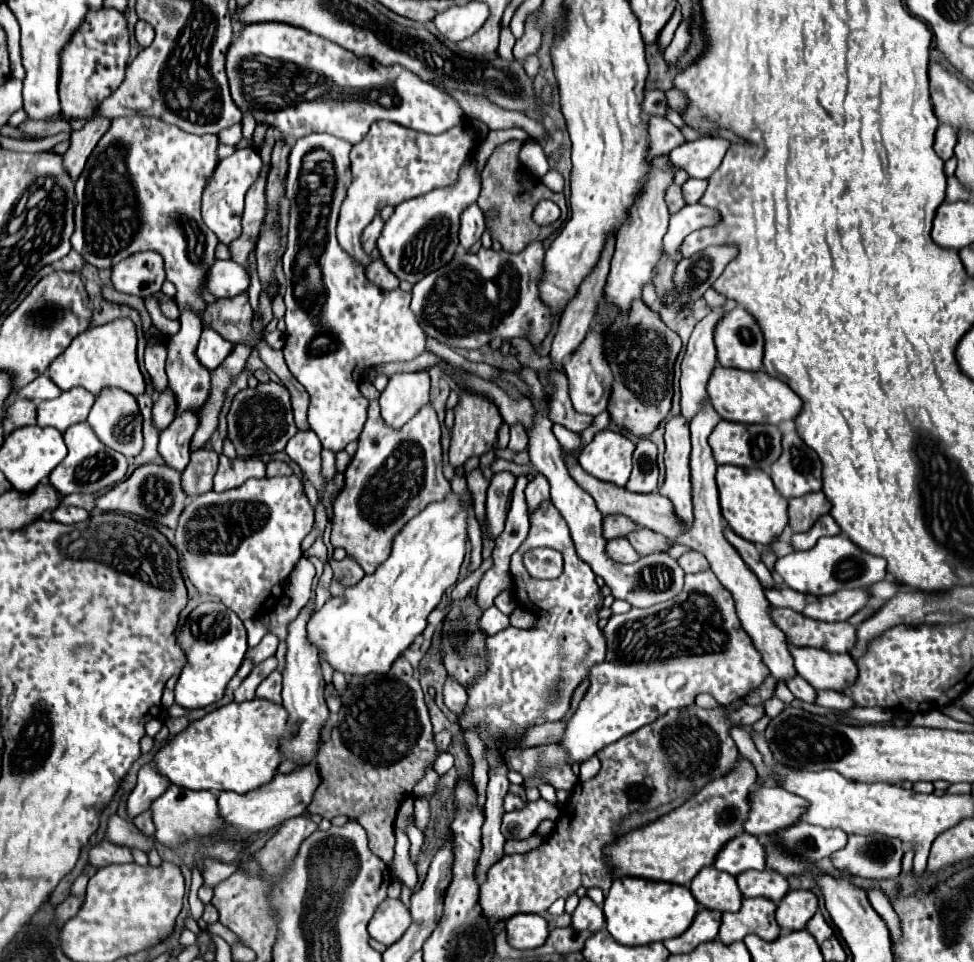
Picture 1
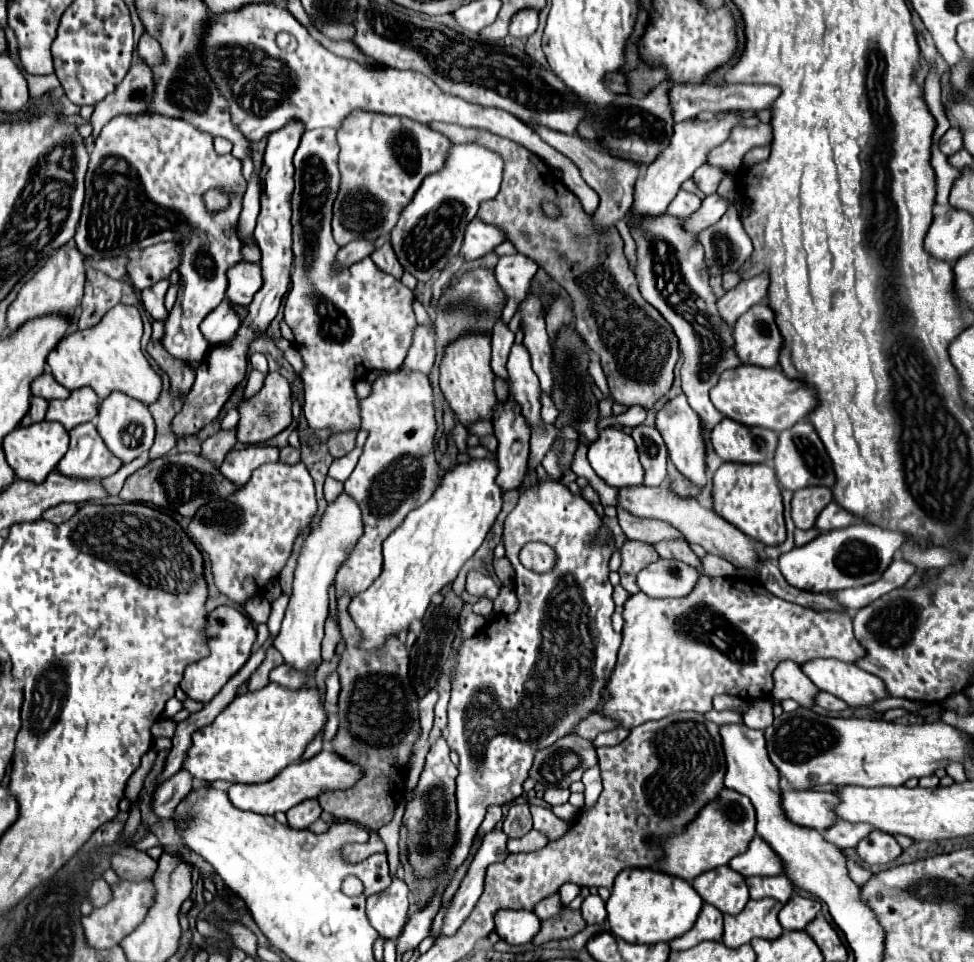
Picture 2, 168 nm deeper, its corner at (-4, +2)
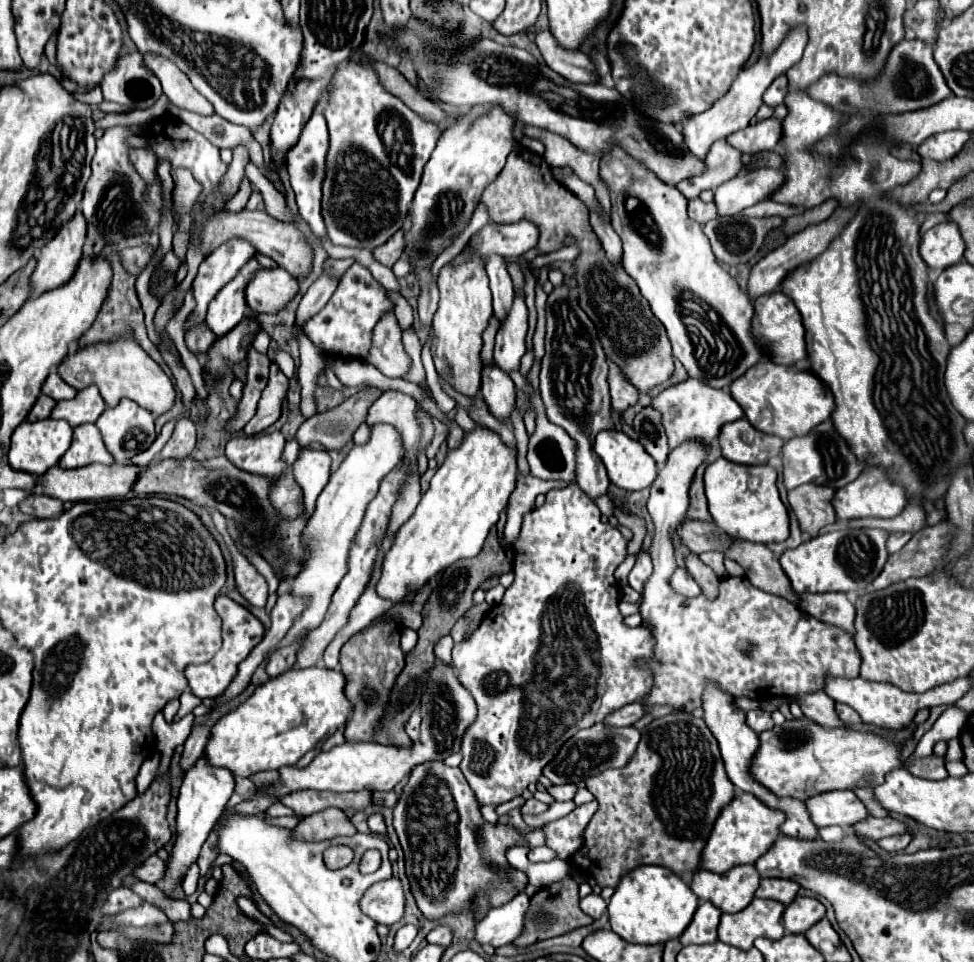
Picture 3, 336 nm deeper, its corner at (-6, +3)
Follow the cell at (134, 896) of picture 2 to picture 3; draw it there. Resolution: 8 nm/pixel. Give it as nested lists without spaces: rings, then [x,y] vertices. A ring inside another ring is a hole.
[[[143,901],[143,903],[141,903],[139,907],[135,907],[135,909],[129,909],[129,911],[123,911],[123,913],[119,913],[119,915],[115,915],[113,919],[115,919],[117,923],[139,925],[139,927],[143,927],[143,925],[153,925],[153,923],[167,923],[167,921],[169,921],[167,915],[165,915],[161,909],[149,905],[147,901]]]

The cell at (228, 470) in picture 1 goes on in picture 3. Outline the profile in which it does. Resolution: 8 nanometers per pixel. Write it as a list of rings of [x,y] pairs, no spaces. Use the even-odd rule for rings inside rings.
[[[281,431],[253,437],[233,437],[227,443],[227,459],[243,471],[263,477],[277,477],[285,473],[285,461],[281,461],[283,449],[285,437]]]

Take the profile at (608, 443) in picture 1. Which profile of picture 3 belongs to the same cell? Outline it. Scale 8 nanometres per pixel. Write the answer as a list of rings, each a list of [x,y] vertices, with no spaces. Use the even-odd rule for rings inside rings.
[[[601,431],[595,437],[595,453],[603,459],[611,483],[625,491],[641,491],[657,477],[653,457],[623,431]]]

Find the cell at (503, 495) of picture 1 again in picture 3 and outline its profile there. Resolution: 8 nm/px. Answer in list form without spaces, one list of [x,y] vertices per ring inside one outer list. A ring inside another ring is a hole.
[[[483,363],[481,395],[497,419],[509,421],[509,415],[515,409],[515,385],[507,373],[497,369],[495,363]]]

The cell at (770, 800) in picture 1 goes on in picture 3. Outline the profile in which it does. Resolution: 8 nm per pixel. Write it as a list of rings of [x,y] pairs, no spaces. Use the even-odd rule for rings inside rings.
[[[829,791],[805,801],[811,811],[811,821],[817,827],[839,825],[843,829],[863,821],[869,813],[853,791]]]

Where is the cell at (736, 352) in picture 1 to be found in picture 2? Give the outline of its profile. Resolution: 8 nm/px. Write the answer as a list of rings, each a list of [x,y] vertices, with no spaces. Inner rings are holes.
[[[751,306],[733,326],[735,354],[743,364],[753,364],[761,368],[775,368],[779,350],[781,350],[781,334],[775,324],[773,312],[763,306]]]

